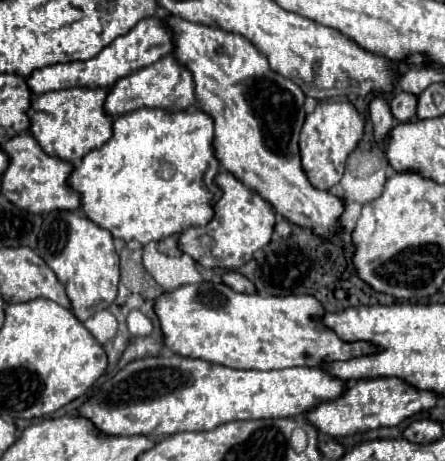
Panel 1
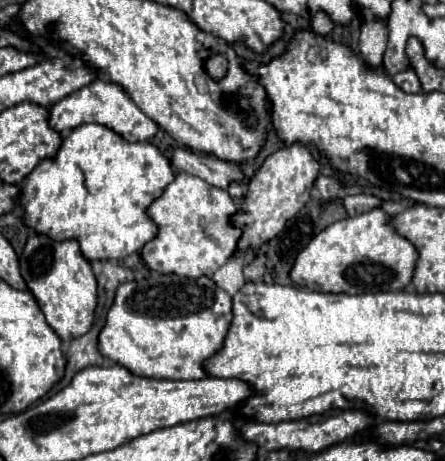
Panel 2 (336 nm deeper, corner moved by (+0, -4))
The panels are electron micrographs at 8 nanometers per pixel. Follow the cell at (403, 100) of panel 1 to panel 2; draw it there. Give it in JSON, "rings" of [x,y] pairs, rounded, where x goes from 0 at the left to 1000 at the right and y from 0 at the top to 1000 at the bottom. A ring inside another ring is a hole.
{"rings":[[[928,148],[888,161],[888,165],[883,165],[883,178],[888,178],[906,200],[946,200],[946,182],[942,182],[942,169],[937,169],[937,161],[933,161]]]}

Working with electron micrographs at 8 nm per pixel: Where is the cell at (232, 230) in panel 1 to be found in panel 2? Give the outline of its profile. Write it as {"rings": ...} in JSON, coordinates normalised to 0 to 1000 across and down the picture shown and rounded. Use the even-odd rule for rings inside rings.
{"rings":[[[393,373],[389,395],[330,451],[330,469],[339,469],[339,477],[353,486],[353,512],[317,538],[317,564],[326,568],[326,577],[335,586],[348,586],[357,594],[398,594],[398,599],[416,599],[416,603],[479,599],[483,586],[497,581],[524,555],[533,521],[542,512],[542,499],[519,490],[519,469],[528,460],[533,460],[533,447],[519,434],[510,412],[483,408],[443,382],[429,382],[416,373]]]}

